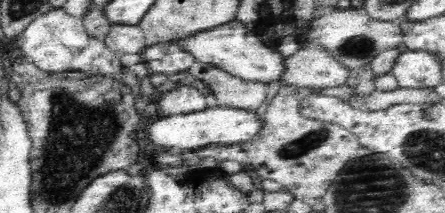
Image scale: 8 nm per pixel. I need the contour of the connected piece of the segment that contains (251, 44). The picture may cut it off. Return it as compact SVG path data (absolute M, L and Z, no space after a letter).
M236 19L205 32L178 40L197 62L211 64L237 79L249 83L265 84L282 82L285 78L284 57L275 48L269 48L257 35L257 30L247 28Z

